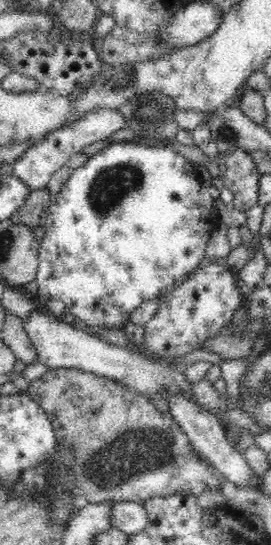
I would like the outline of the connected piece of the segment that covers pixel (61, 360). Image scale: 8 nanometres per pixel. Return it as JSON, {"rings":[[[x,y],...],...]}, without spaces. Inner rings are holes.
{"rings":[[[35,307],[32,314],[30,313],[30,316],[23,320],[23,327],[36,347],[38,361],[44,366],[49,366],[50,369],[80,369],[112,379],[142,395],[146,394],[152,398],[164,399],[166,402],[170,395],[184,393],[184,395],[190,395],[192,399],[196,399],[214,416],[217,410],[223,413],[226,411],[226,392],[219,396],[210,380],[207,381],[204,378],[198,384],[191,384],[190,377],[184,376],[185,372],[175,371],[173,367],[164,365],[162,362],[150,361],[136,349],[124,349],[124,347],[106,343],[96,335],[87,334],[85,331],[72,326],[71,319],[58,321],[55,318],[53,319],[53,316],[44,311],[43,308],[36,312]]]}

